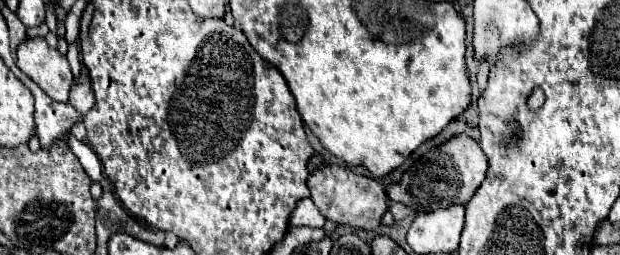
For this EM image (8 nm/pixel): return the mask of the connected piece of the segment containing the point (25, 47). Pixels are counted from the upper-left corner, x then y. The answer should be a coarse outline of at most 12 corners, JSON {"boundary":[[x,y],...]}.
{"boundary":[[45,39],[17,47],[17,67],[67,103],[73,73]]}

